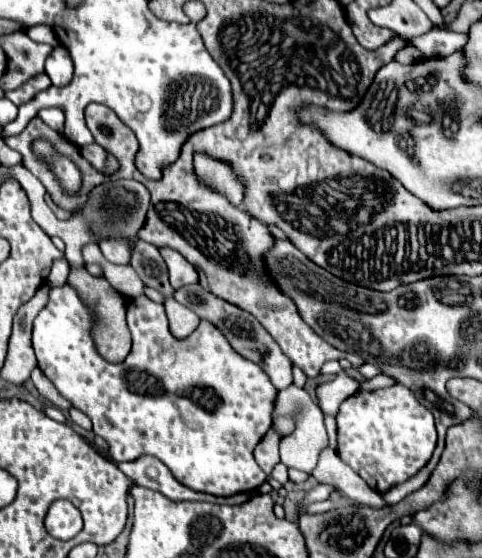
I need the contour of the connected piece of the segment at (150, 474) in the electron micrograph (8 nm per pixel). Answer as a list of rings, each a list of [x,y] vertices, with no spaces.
[[[144,456],[144,458],[132,460],[132,462],[122,462],[122,464],[118,464],[118,468],[134,484],[156,490],[170,500],[202,500],[202,502],[216,502],[216,504],[242,504],[248,500],[248,494],[234,494],[234,496],[220,498],[220,496],[212,496],[212,494],[194,492],[194,490],[182,486],[172,476],[172,472],[158,458],[152,458],[152,456]]]

